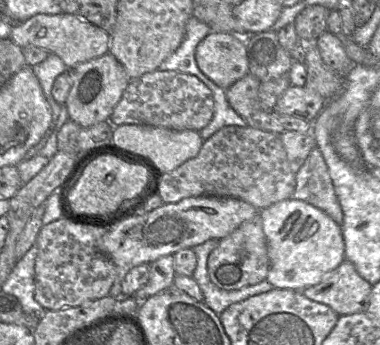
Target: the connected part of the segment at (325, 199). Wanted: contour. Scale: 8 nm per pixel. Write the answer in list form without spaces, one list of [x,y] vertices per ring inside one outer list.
[[[317,146],[311,150],[295,178],[296,186],[292,198],[322,210],[341,226],[343,212],[328,167]]]

